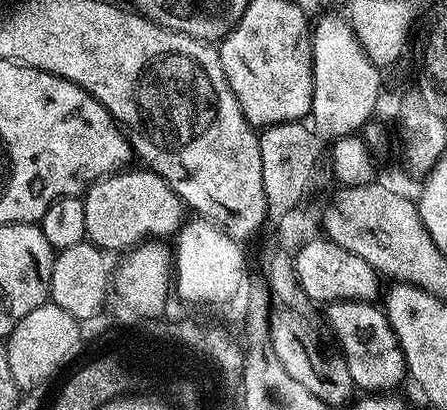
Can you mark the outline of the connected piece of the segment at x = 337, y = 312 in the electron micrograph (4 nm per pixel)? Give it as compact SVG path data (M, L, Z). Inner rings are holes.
M341 300L324 309L329 328L341 343L343 363L354 385L365 394L389 394L392 388L406 383L405 355L399 338L389 325L389 317L376 303L362 300ZM377 307L377 308L376 308Z

